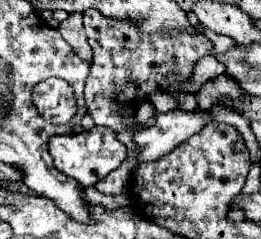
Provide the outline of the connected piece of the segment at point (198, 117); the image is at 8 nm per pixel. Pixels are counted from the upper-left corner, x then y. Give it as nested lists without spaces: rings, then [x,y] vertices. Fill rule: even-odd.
[[[154,108],[152,117],[154,117],[154,125],[134,135],[134,141],[140,151],[138,163],[154,161],[166,155],[168,151],[172,151],[174,147],[178,147],[180,143],[202,131],[202,127],[214,119],[210,111],[202,111],[202,109],[194,113],[184,113],[178,109],[160,113]]]

